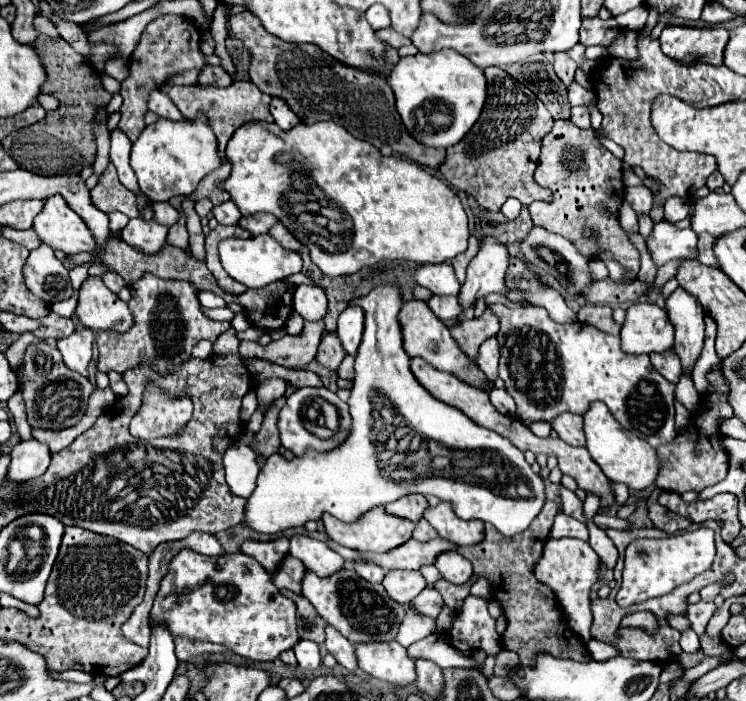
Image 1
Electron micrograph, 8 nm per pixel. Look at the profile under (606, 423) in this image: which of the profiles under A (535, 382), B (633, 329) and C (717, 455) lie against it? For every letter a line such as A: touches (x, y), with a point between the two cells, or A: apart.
A: touches (620, 423)
B: apart
C: touches (660, 465)

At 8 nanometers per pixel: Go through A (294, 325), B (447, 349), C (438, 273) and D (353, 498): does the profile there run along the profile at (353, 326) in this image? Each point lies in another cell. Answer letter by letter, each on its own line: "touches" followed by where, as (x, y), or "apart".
A: apart
B: apart
C: apart
D: touches (363, 326)

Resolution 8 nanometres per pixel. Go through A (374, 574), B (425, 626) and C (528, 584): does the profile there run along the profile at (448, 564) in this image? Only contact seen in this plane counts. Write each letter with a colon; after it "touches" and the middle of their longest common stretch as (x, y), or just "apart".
A: apart
B: apart
C: touches (472, 571)

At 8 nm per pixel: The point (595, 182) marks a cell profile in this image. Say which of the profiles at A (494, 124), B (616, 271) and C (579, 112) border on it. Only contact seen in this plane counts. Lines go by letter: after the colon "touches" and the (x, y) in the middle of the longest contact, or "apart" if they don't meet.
A: touches (536, 168)
B: touches (615, 260)
C: touches (578, 126)

